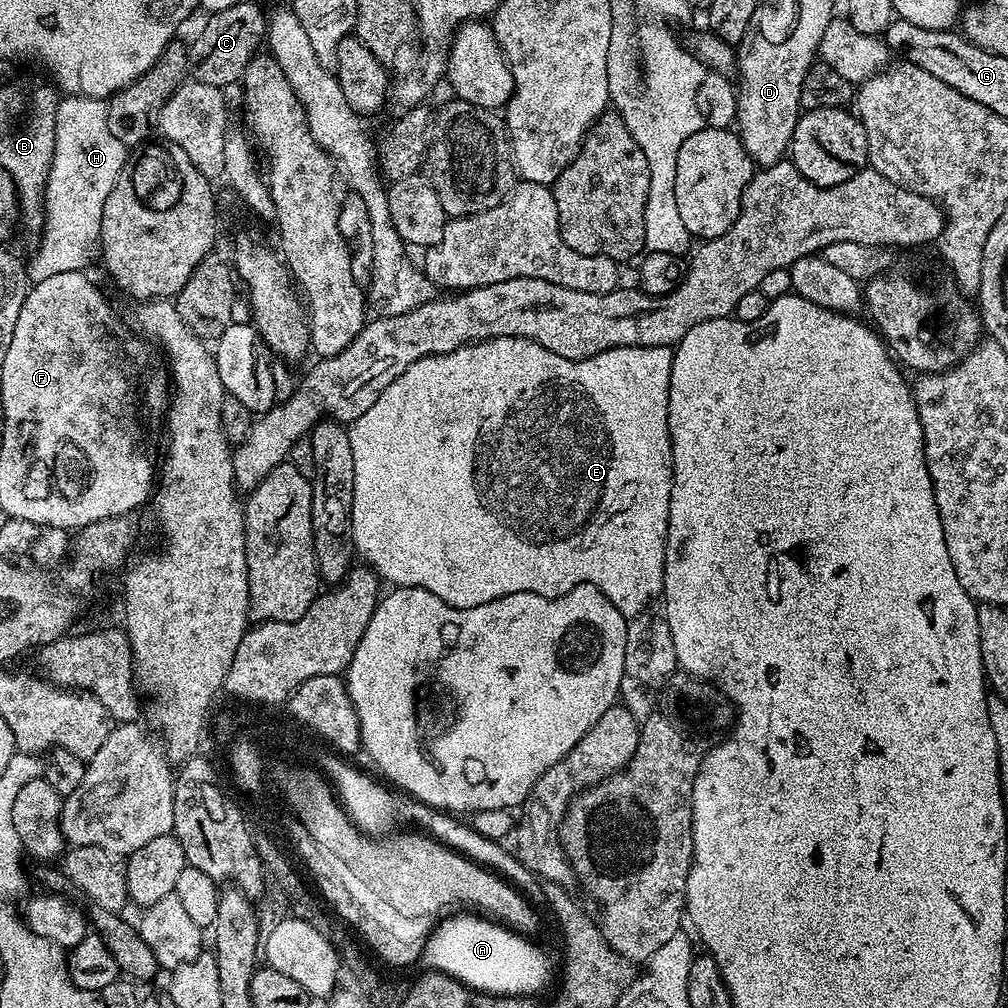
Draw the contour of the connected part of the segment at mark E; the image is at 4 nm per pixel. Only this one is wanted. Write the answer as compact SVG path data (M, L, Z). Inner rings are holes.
M499 336L493 340L480 340L476 344L467 344L453 352L441 356L427 356L414 362L397 380L390 382L386 390L362 414L362 418L353 420L348 428L350 450L354 450L354 506L352 507L352 546L357 557L360 556L365 565L371 568L381 581L392 583L396 588L421 588L430 590L442 602L455 608L473 608L486 602L494 602L506 594L533 592L539 596L561 596L579 584L593 584L618 606L625 618L639 616L649 607L652 599L661 595L664 586L664 559L666 558L666 538L668 537L668 519L670 518L670 490L672 489L672 439L668 433L668 395L670 394L670 370L672 369L671 347L646 346L645 348L611 348L585 360L562 358L550 350L546 350L537 340L527 340L524 336Z

